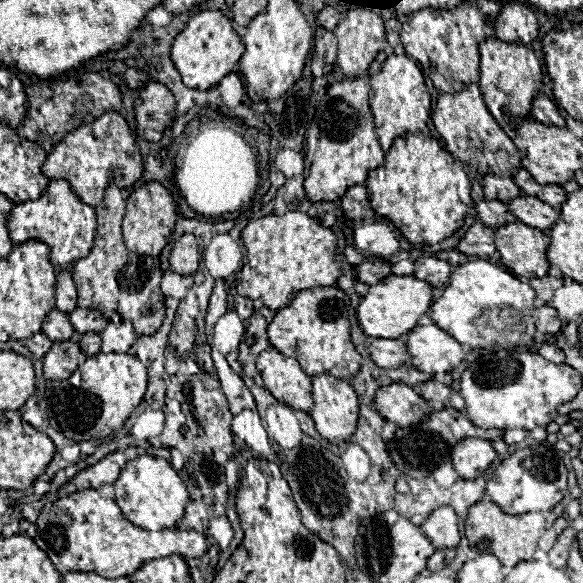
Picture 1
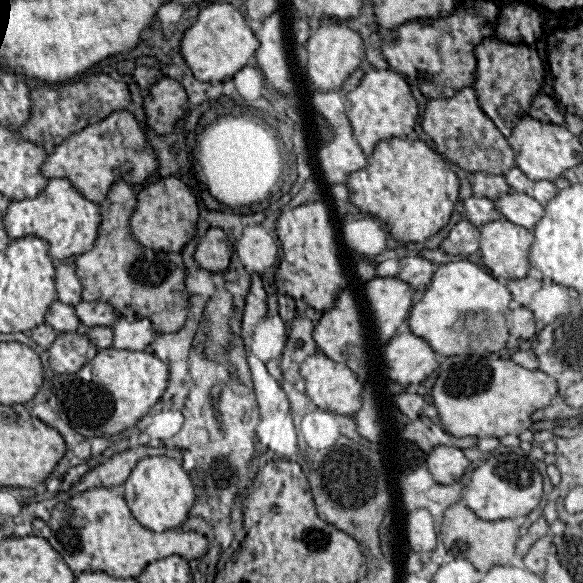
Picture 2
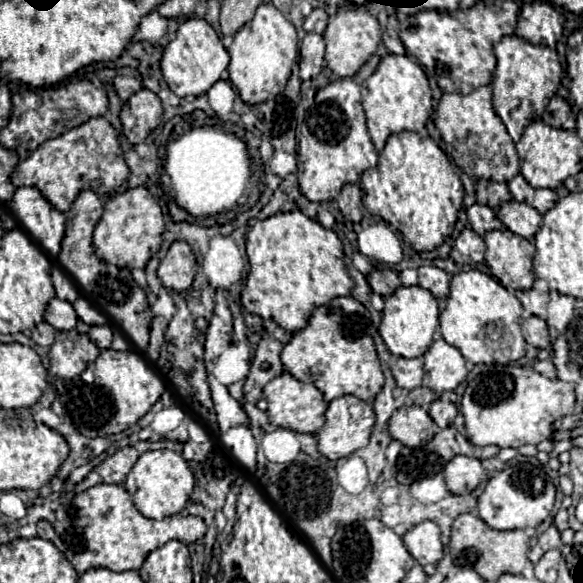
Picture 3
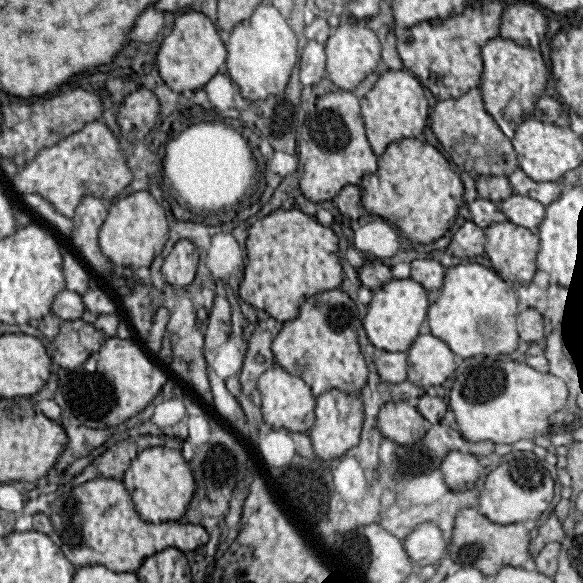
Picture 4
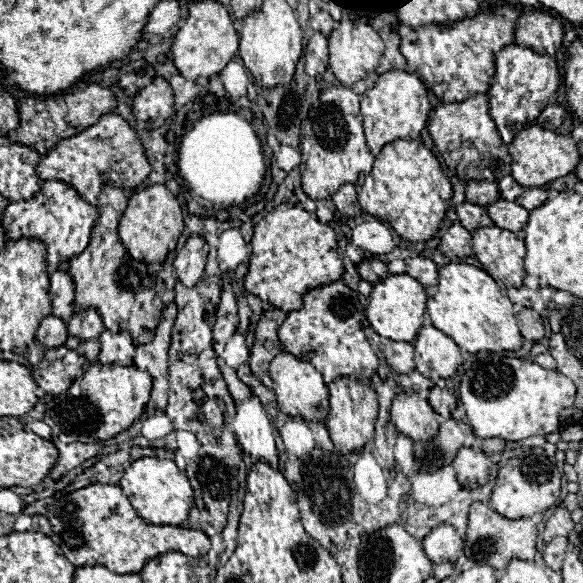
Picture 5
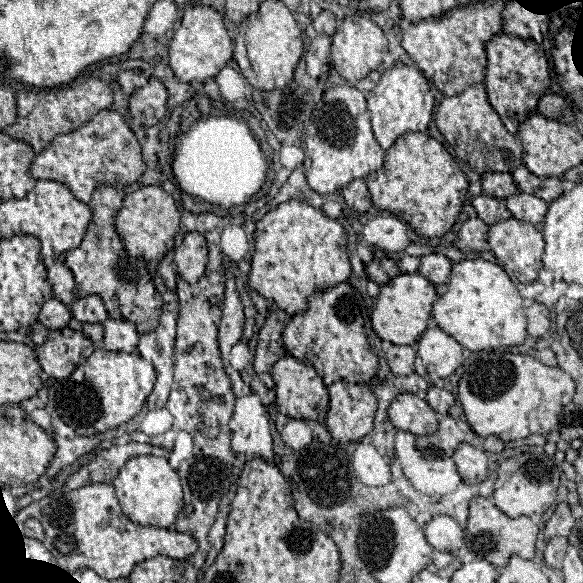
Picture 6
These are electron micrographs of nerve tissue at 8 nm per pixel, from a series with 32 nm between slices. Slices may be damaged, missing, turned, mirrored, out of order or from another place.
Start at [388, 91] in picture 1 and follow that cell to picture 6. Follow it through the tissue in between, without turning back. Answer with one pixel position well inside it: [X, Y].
[402, 103]

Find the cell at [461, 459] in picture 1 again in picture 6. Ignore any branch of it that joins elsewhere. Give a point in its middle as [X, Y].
[472, 463]

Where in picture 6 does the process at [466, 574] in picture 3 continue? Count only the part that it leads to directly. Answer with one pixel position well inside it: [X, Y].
[474, 581]

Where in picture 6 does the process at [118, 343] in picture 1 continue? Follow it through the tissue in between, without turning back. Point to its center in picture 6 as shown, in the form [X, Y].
[122, 336]

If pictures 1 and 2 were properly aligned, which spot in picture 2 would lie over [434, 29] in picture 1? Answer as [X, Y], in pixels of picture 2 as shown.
[422, 40]

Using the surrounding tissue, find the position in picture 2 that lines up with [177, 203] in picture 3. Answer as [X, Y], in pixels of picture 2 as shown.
[211, 193]

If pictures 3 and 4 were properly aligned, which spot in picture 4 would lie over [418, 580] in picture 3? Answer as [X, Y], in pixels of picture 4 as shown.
[418, 582]

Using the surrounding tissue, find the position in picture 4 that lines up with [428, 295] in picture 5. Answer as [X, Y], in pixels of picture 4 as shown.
[430, 301]

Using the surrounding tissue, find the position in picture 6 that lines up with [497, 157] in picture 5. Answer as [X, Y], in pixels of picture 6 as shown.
[507, 148]

